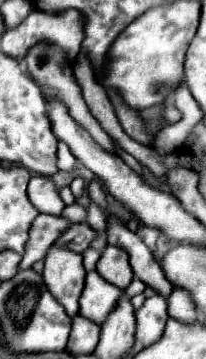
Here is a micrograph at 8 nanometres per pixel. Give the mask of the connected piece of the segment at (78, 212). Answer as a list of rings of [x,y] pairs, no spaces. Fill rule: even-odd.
[[[74,203],[74,205],[70,205],[70,207],[64,207],[62,217],[66,217],[66,219],[72,221],[72,223],[82,223],[82,221],[86,219],[86,209],[84,209],[82,205]]]

